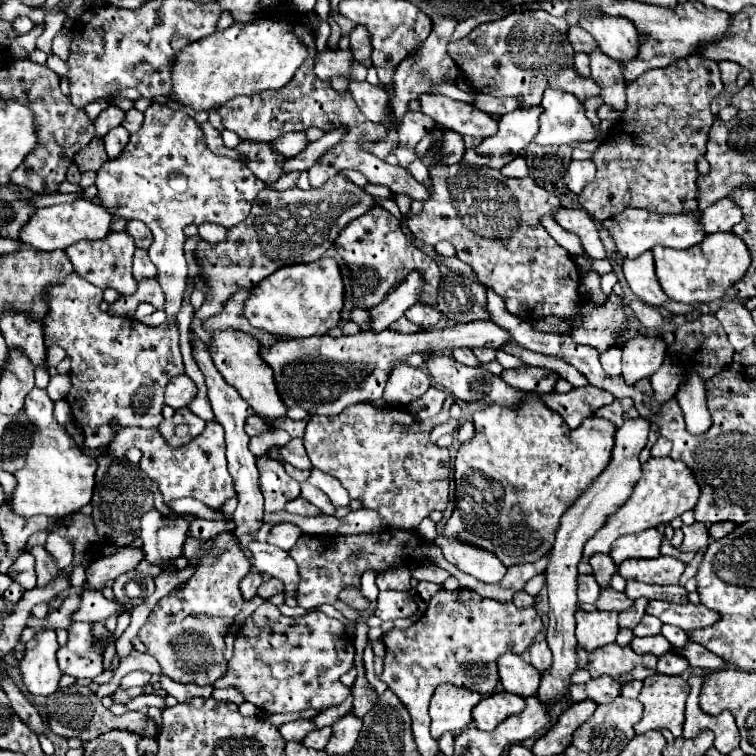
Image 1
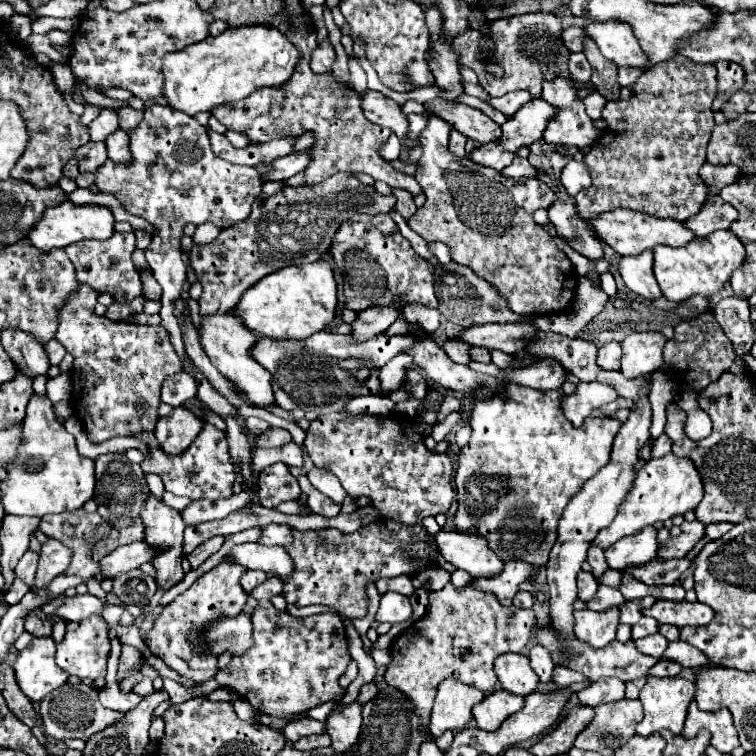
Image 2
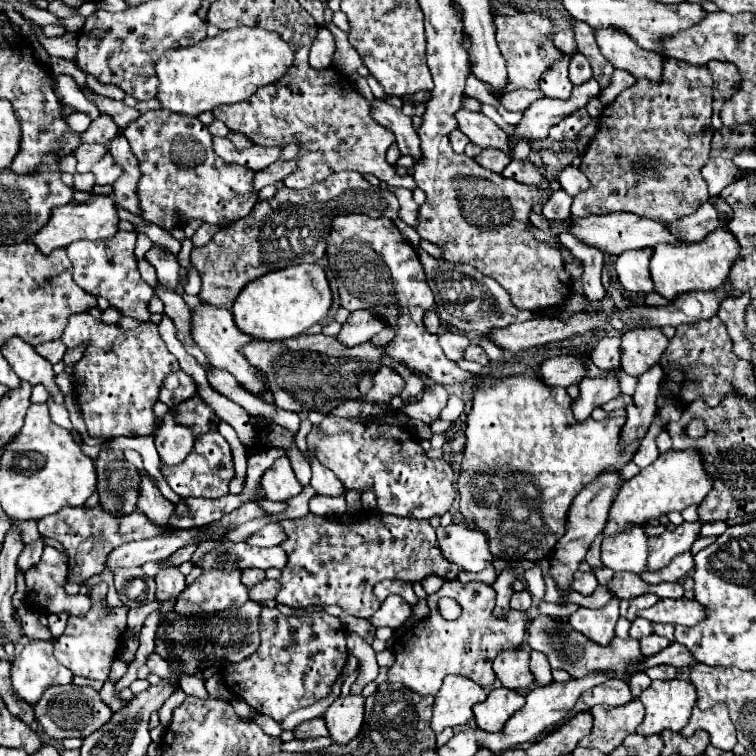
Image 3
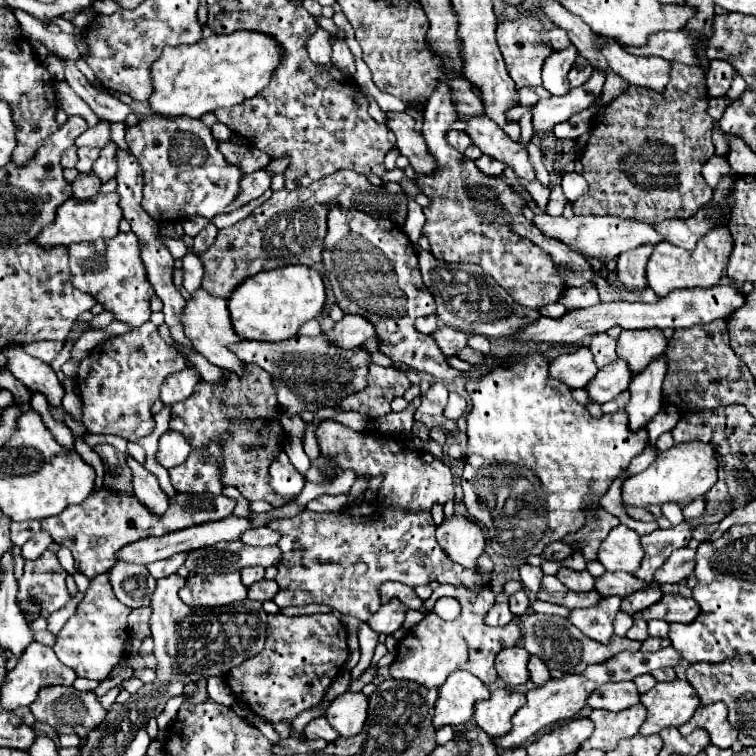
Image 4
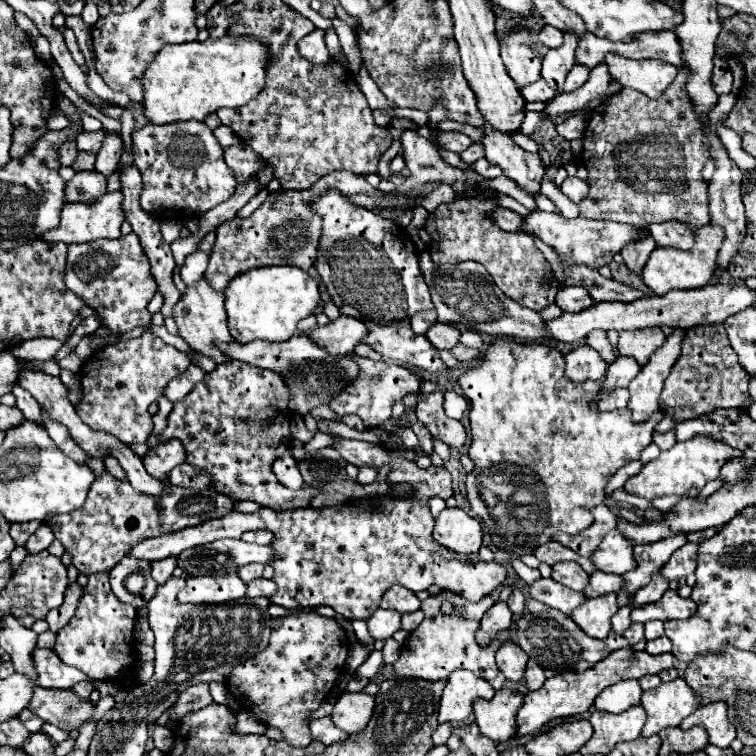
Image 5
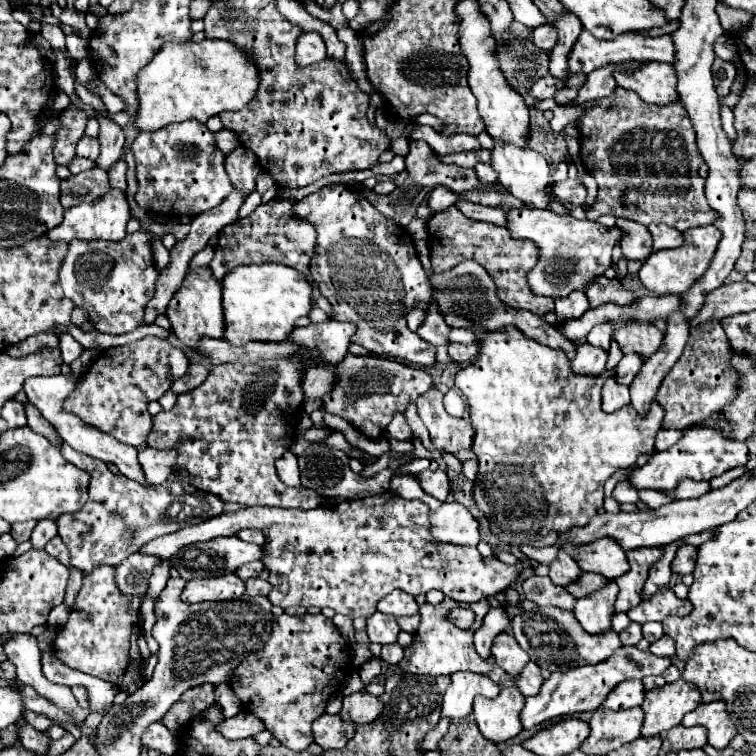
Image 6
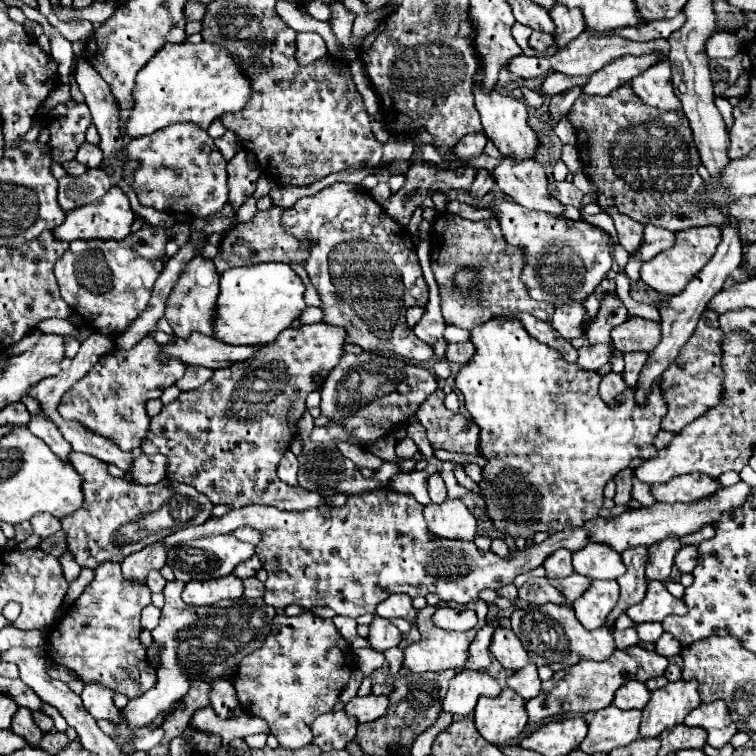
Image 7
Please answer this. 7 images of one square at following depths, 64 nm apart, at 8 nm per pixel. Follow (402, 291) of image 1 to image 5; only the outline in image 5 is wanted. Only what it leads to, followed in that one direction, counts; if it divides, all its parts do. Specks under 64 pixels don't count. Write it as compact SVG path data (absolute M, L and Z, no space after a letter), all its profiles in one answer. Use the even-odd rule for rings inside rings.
M340 316L328 326L316 326L306 336L332 356L346 356L366 336L366 326L360 320Z

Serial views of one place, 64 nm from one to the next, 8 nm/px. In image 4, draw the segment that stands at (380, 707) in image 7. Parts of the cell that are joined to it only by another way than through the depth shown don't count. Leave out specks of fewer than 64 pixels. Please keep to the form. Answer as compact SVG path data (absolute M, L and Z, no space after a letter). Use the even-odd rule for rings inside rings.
M344 692L328 706L326 718L342 738L356 736L368 718L368 698L362 692Z

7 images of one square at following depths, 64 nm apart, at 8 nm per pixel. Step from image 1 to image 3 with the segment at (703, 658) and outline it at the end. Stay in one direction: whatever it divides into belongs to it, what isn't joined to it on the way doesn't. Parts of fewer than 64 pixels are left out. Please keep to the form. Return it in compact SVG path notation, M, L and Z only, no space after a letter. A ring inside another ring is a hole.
M672 642L662 652L654 654L654 656L646 656L642 660L642 664L638 666L638 670L640 672L646 672L648 668L654 668L654 666L660 666L660 664L670 664L674 668L684 668L684 666L692 666L694 660L688 656L688 650L686 648L680 648L680 644Z

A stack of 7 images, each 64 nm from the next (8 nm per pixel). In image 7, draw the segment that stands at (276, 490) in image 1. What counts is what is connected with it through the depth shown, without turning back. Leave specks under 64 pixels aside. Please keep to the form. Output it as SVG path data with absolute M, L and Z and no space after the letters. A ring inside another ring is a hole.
M286 450L284 456L282 456L282 460L280 460L278 476L280 476L282 482L292 484L292 486L298 482L298 480L296 480L296 476L298 476L298 460L296 460L296 456L294 456L290 450Z

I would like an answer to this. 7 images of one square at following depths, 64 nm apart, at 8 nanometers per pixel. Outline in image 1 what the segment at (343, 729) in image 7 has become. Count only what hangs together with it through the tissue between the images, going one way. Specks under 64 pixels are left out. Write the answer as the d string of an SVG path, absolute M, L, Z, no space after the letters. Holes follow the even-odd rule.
M294 720L280 728L280 734L286 742L300 742L308 732L316 730L316 724L312 720Z

